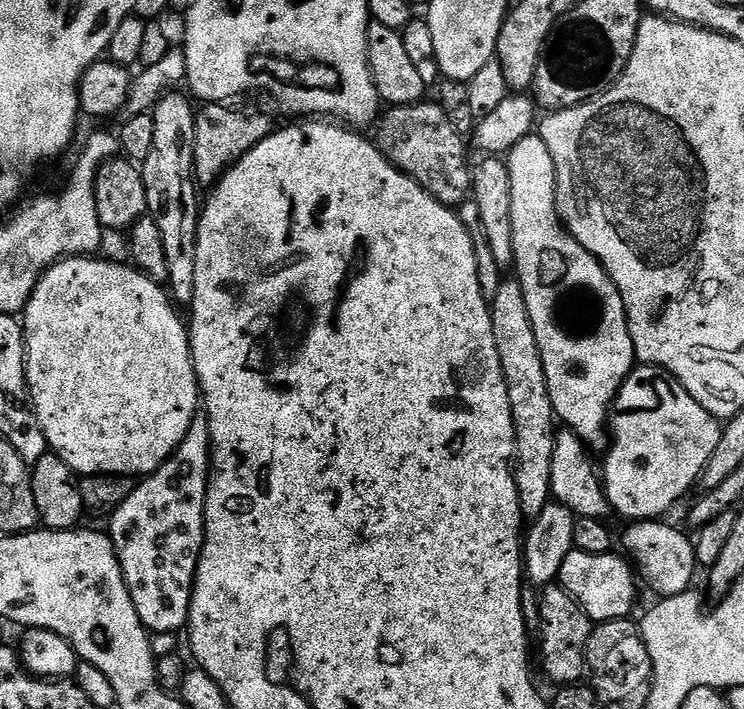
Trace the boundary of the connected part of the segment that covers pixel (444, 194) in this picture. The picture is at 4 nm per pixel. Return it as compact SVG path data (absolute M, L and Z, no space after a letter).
M428 103L389 107L375 125L374 143L399 172L418 182L418 186L425 188L438 202L455 209L456 204L472 195L472 169L464 153L465 137L449 122L439 103Z

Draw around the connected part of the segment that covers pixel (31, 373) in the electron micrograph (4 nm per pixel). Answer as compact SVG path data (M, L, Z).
M91 255L74 256L57 261L55 265L44 271L37 282L32 297L22 313L24 339L26 341L26 367L28 369L28 395L32 411L36 413L42 426L42 434L46 434L46 442L51 455L62 458L66 466L76 473L77 477L86 476L127 476L143 478L157 472L171 458L174 450L186 438L186 430L190 430L190 422L197 416L202 404L202 393L196 382L196 371L192 365L192 346L190 332L180 321L175 312L169 293L157 281L151 280L143 272L127 263L115 264L112 260L98 260Z

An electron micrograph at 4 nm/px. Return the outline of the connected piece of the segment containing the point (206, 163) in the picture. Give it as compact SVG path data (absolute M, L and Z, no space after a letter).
M208 102L197 111L196 129L194 130L194 166L196 167L197 185L215 185L216 181L232 165L241 160L258 142L272 135L274 125L264 112L243 112L240 108L227 108L224 102Z

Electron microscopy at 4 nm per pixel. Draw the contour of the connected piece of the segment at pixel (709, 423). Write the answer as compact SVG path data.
M640 364L633 367L631 374L624 379L624 385L620 387L620 393L612 401L610 409L610 443L607 445L608 457L604 460L604 472L602 470L602 483L608 501L612 506L612 511L618 517L625 516L625 521L635 522L643 520L656 520L663 517L663 512L668 512L692 487L697 487L698 481L703 477L704 468L710 462L710 454L714 454L714 446L718 446L722 424L719 419L711 416L707 410L703 409L664 368L656 368L653 364Z

